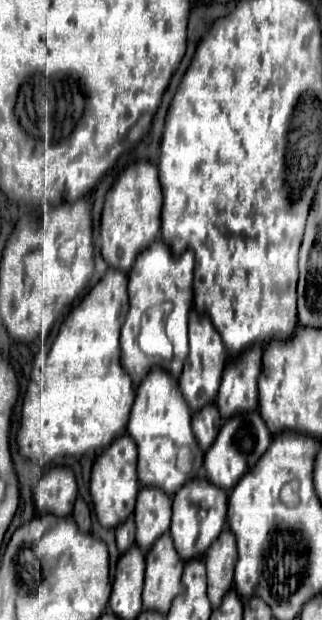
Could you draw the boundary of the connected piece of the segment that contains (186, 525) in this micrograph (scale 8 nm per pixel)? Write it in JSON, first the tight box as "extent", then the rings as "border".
{"extent":[170,478,228,560],"border":[[[206,478],[188,480],[174,494],[170,534],[172,534],[174,546],[176,546],[178,554],[182,556],[182,560],[202,556],[208,550],[208,546],[218,538],[218,534],[224,530],[224,524],[226,524],[226,496],[228,496],[228,492],[224,488],[218,488],[218,486],[210,484],[210,480],[206,480]]]}

